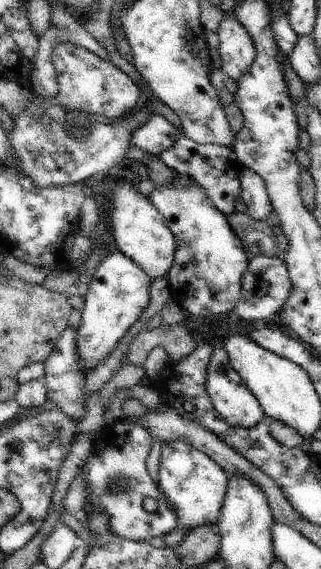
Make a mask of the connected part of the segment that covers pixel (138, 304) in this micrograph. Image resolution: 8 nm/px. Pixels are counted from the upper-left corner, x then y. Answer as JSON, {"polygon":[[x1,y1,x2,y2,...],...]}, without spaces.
{"polygon":[[119,251,108,255,96,267,84,299,82,323,76,330,82,371,88,373,106,361,106,357,118,347,120,339,128,333,128,329,142,317,150,301,148,289,152,281,152,277,140,265]]}

